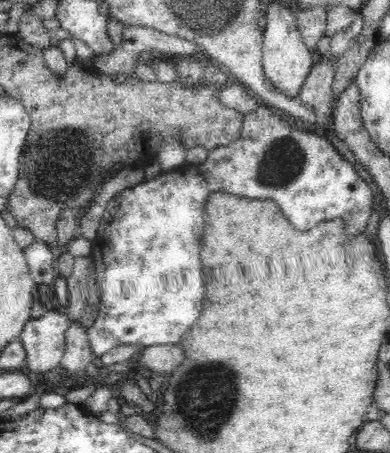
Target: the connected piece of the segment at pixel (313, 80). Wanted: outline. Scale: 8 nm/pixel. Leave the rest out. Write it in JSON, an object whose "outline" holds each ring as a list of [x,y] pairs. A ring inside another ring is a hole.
{"outline":[[[327,56],[318,57],[298,92],[301,102],[315,113],[317,126],[327,124],[335,74],[335,62],[330,62]]]}

